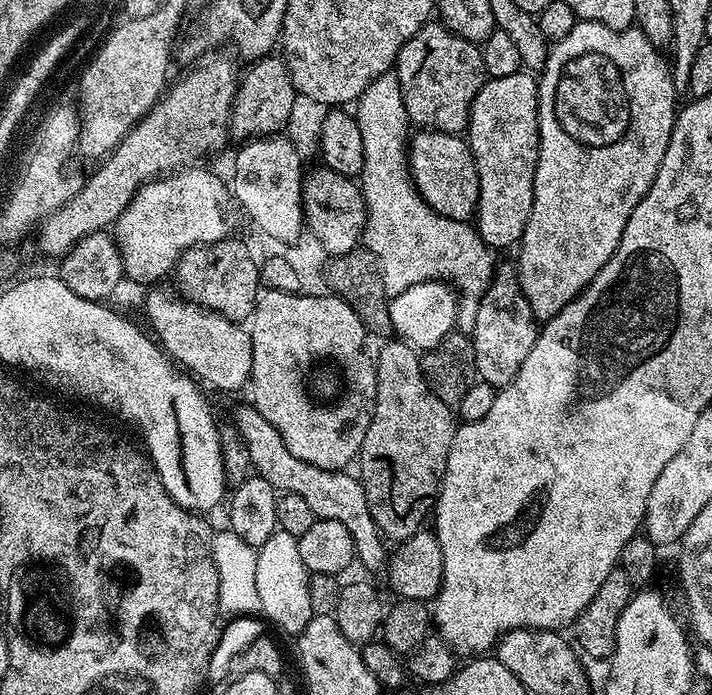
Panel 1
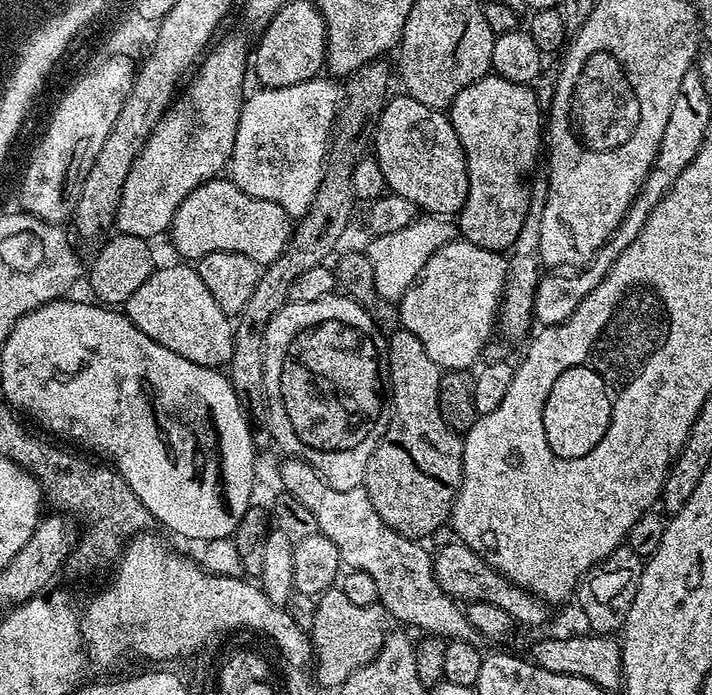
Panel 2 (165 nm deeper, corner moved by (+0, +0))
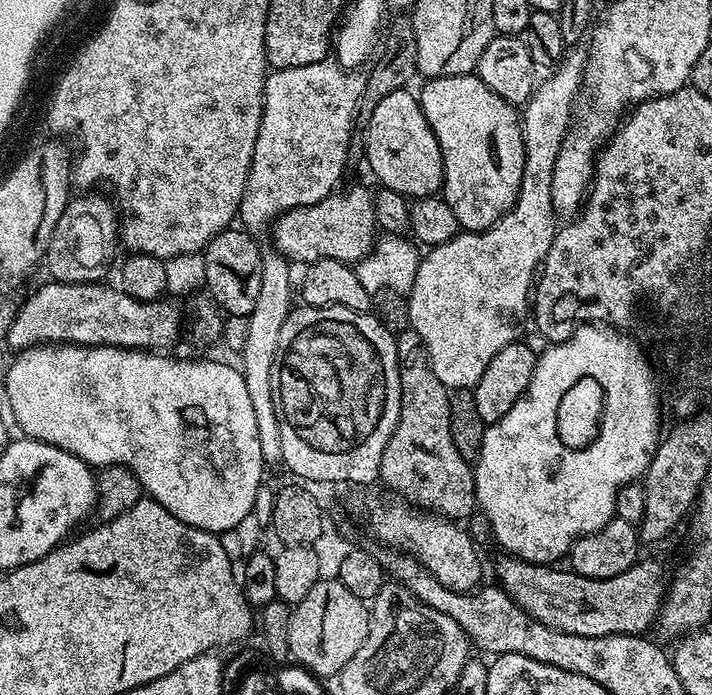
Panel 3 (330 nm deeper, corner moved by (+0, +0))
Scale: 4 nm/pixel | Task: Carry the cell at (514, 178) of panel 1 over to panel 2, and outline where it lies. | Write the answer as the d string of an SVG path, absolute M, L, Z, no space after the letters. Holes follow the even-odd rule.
M495 74L483 76L454 98L450 119L458 134L458 142L462 142L468 171L466 202L458 213L459 235L474 242L474 246L482 246L482 250L507 253L514 246L526 219L531 188L529 181L538 168L536 155L542 152L542 104L537 99L537 89L518 82L506 82L506 78Z

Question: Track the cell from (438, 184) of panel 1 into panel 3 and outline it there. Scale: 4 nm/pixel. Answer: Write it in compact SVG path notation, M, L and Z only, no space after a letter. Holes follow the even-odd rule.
M407 87L394 90L394 94L386 94L377 104L371 105L372 113L368 116L368 125L364 128L364 156L368 159L368 168L381 180L380 184L390 191L407 198L435 196L444 186L444 167L442 166L442 150L438 146L438 138L434 138L434 130L430 130L430 122L426 122L426 114L422 114L417 93Z

